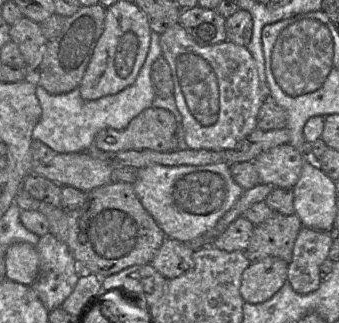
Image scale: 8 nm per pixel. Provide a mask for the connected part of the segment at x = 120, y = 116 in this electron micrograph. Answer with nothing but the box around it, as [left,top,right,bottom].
[32,30,162,153]

